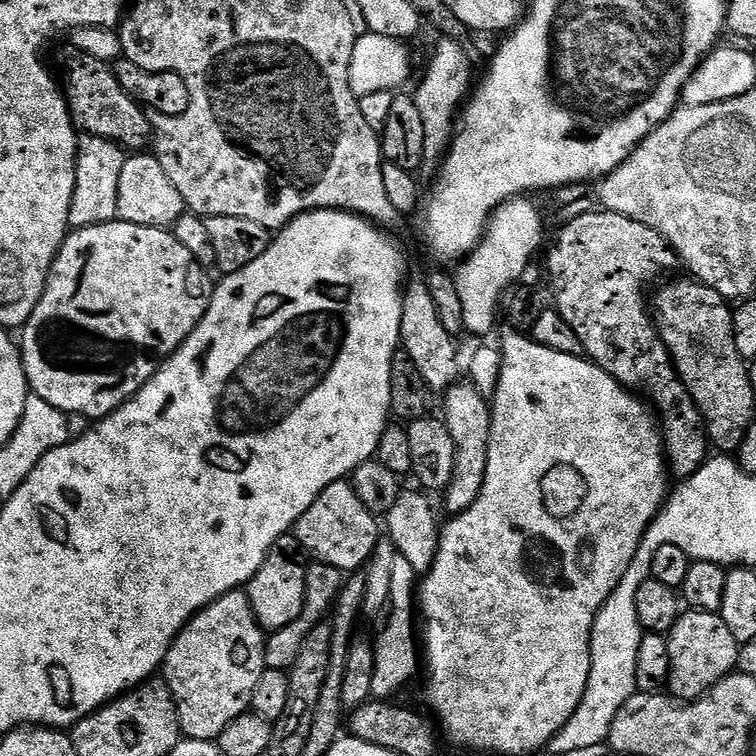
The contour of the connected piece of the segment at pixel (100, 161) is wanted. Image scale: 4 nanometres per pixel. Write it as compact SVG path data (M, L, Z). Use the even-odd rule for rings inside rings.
M89 136L79 137L76 146L76 181L70 204L69 225L73 229L109 224L118 217L118 181L126 159L125 149L112 140Z

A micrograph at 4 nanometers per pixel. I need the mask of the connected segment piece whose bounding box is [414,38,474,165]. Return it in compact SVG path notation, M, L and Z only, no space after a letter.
M437 39L436 53L428 64L428 73L420 80L420 85L414 89L416 105L422 110L422 123L426 126L425 161L429 165L439 165L443 161L449 144L452 143L454 129L458 123L458 113L462 105L469 99L470 89L474 84L474 69L466 51L454 39Z

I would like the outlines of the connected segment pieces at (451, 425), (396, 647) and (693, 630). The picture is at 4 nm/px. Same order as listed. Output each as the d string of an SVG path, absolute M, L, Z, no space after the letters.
M457 382L443 393L444 413L442 419L448 427L450 438L454 438L456 447L456 465L454 474L443 493L444 504L449 513L465 512L480 496L484 488L484 479L488 469L488 447L492 429L492 409L489 397L483 396L470 382Z
M396 555L394 571L390 585L390 607L383 621L384 629L374 636L376 653L374 654L373 697L392 698L403 684L408 684L422 668L422 652L418 647L418 573L406 558Z
M685 611L667 633L670 646L670 674L667 691L681 702L696 700L711 690L722 678L737 671L740 663L740 643L730 634L726 622L715 612Z

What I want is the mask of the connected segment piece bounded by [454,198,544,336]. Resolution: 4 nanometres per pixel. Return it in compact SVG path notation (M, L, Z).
M531 199L507 200L501 208L496 209L478 247L472 251L471 256L464 257L457 267L461 267L460 269L455 269L458 295L466 321L465 333L473 332L476 336L484 336L495 326L496 315L499 312L501 315L502 305L510 289L523 281L520 279L523 278L528 263L535 258L536 251L544 240L544 224L540 221L540 212L528 200Z

